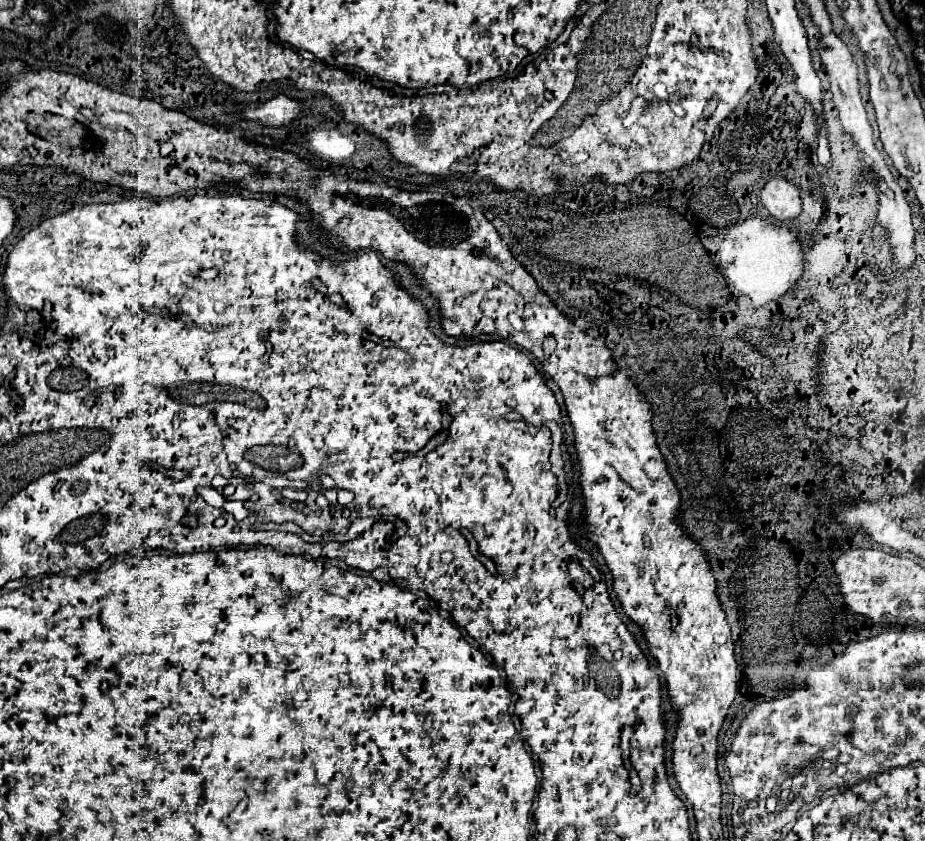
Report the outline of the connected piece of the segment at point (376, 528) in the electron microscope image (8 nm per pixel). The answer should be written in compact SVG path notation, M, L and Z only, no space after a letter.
M376 521L368 531L358 535L354 541L332 543L330 553L332 557L342 559L348 567L360 567L366 571L374 571L382 567L382 549L388 545L388 529L396 529L388 521Z

